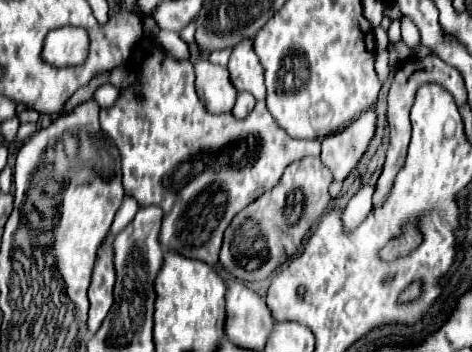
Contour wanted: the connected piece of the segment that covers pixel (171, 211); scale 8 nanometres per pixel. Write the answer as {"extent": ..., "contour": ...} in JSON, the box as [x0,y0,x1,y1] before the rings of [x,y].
{"extent":[100,37,320,265],"contour":[[[144,37],[138,43],[136,53],[130,55],[130,61],[128,65],[136,73],[138,83],[122,91],[112,107],[100,109],[100,127],[116,141],[120,153],[124,155],[124,195],[134,197],[140,207],[162,207],[164,217],[158,235],[162,247],[184,257],[204,261],[208,265],[216,265],[222,235],[230,225],[232,217],[246,205],[250,205],[254,199],[258,199],[258,195],[262,195],[266,189],[276,185],[288,163],[306,155],[320,155],[320,141],[302,141],[288,137],[288,133],[276,125],[264,101],[258,101],[254,111],[244,119],[236,119],[232,113],[208,113],[194,89],[192,63],[178,61],[172,55],[164,53],[152,37]]]}

